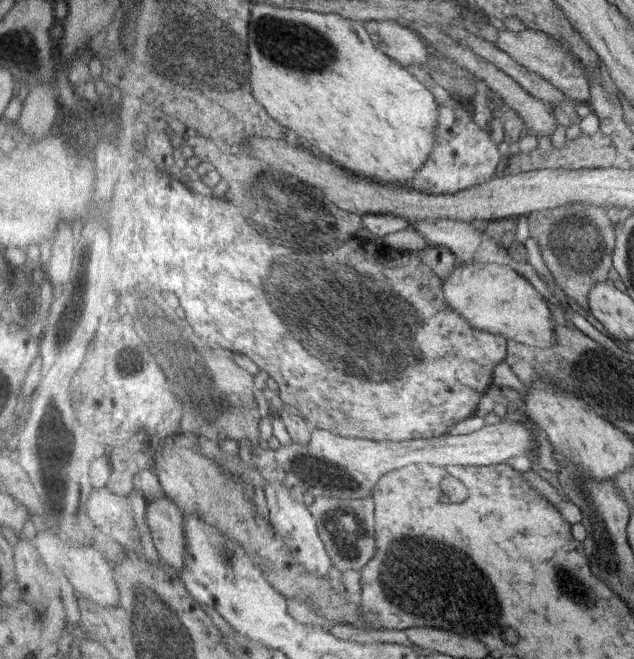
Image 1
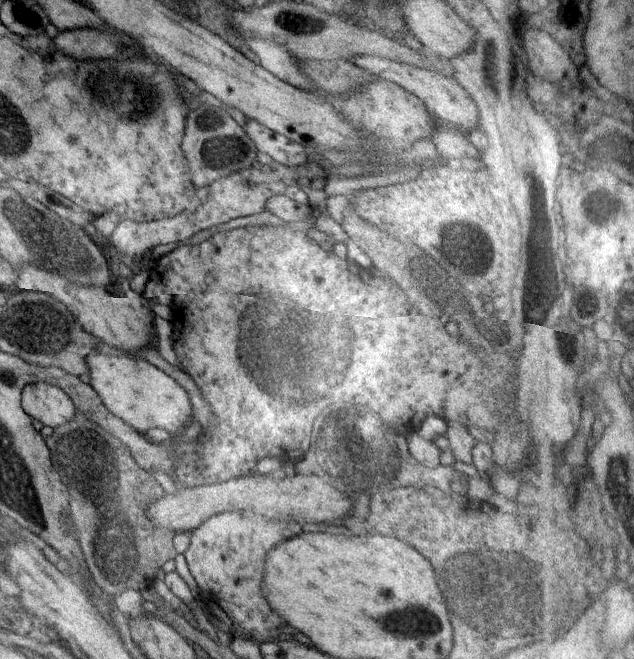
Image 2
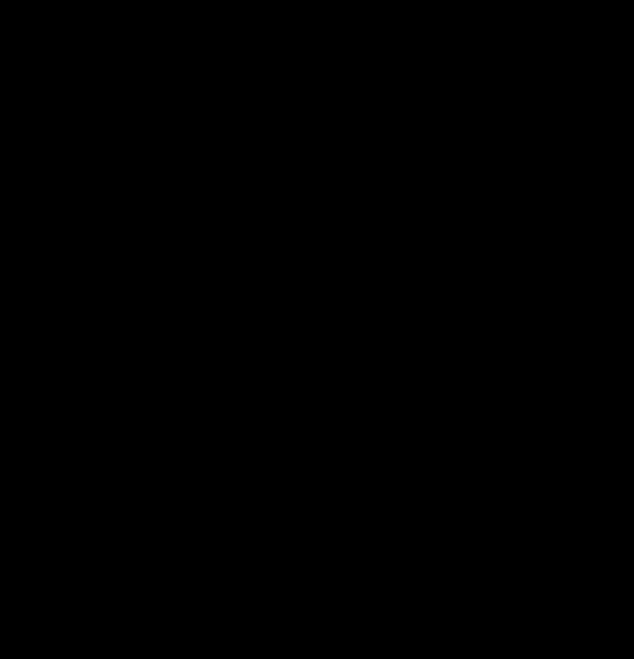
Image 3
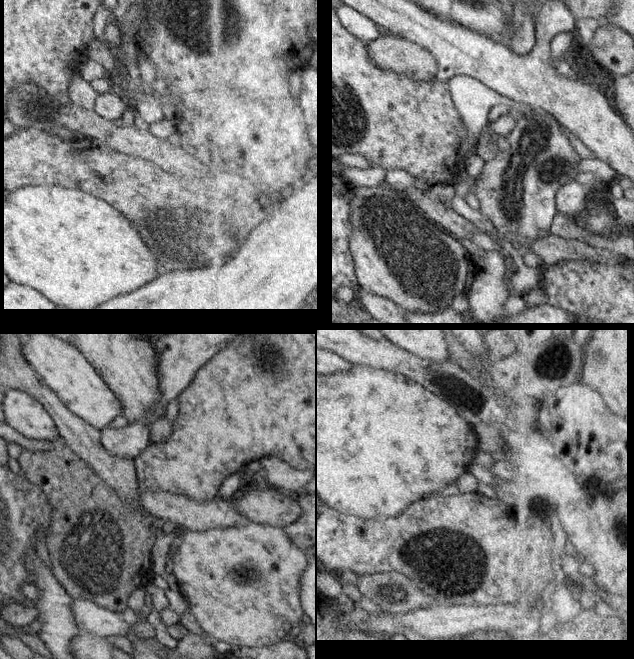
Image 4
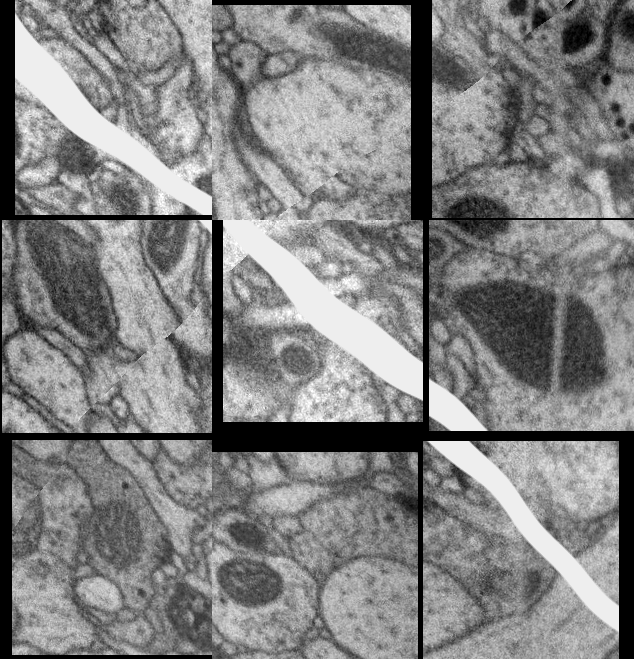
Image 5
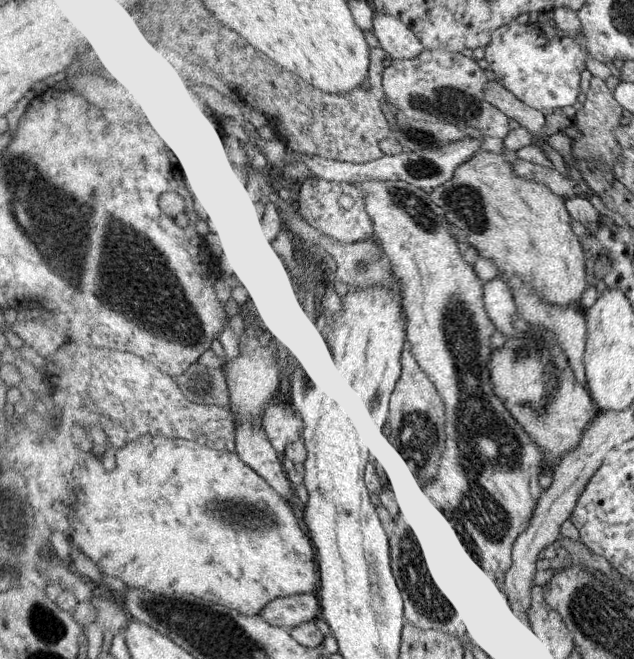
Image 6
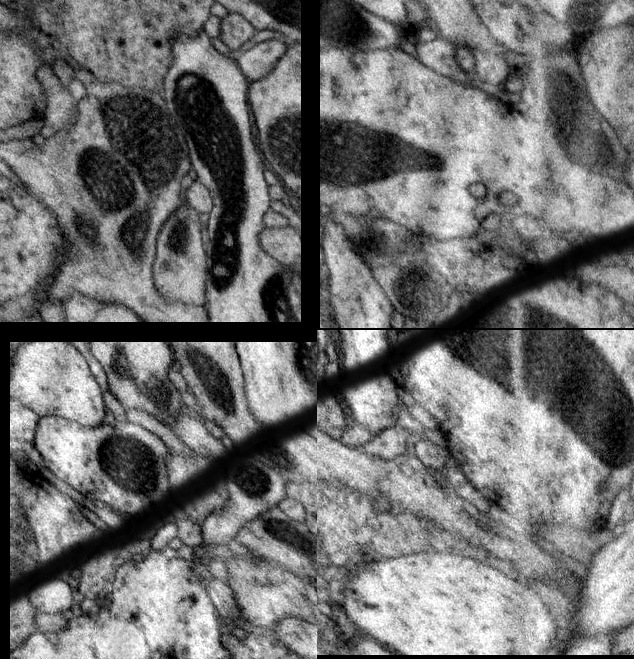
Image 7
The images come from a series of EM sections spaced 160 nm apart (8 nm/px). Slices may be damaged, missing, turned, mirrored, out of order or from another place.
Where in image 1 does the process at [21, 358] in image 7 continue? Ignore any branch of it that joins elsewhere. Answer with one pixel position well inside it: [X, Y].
[494, 298]

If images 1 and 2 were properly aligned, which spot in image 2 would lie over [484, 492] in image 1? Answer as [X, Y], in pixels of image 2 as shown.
[110, 198]

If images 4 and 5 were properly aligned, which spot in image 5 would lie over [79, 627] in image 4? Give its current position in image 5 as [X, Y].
[102, 611]

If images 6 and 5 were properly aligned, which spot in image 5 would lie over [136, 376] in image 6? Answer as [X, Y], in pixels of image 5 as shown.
[500, 226]

